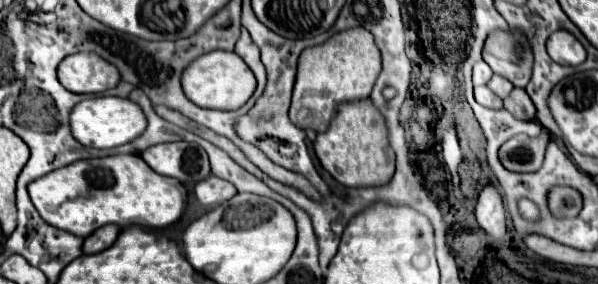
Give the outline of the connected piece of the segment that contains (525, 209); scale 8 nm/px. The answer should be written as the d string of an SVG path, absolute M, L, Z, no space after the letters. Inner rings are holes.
M518 200L518 210L520 216L524 216L524 220L532 220L532 222L540 220L540 210L530 200Z

